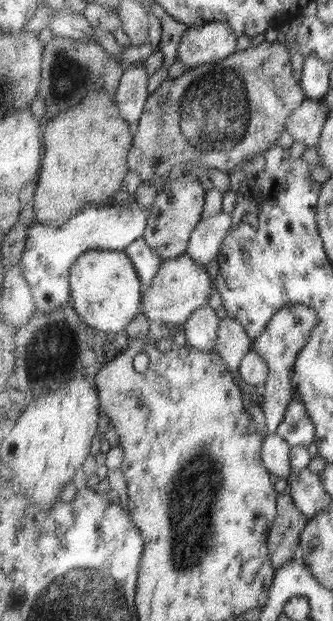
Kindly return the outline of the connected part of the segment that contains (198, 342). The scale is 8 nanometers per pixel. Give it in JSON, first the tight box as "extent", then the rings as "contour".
{"extent":[182,305,222,352],"contour":[[[209,305],[196,310],[182,327],[187,344],[202,351],[214,352],[222,319],[222,311]]]}

